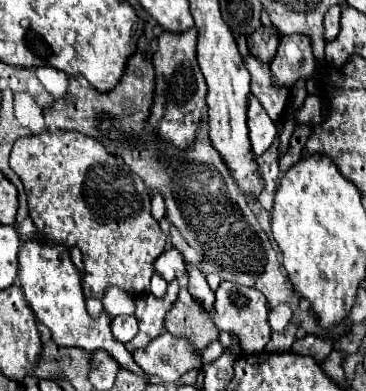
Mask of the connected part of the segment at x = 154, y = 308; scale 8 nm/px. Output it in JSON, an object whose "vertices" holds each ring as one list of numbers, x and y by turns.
{"vertices":[[173,279,163,299,157,299,151,293,143,293,141,297,135,297,135,305,137,305,135,317,139,321,139,333,125,345,129,353,133,349,145,347,149,341,153,341,165,331,165,315,171,311,173,303,177,301,177,293,179,293,179,283,177,279]]}

